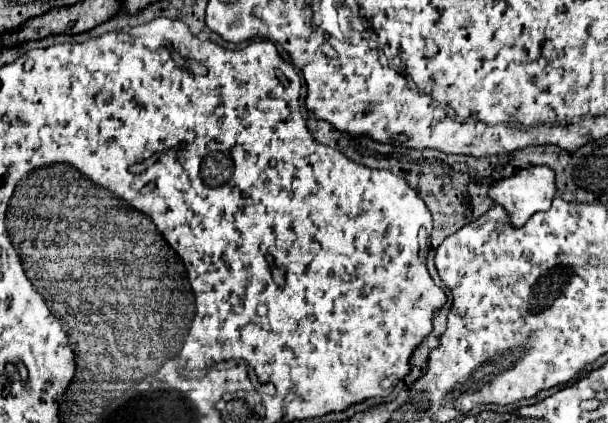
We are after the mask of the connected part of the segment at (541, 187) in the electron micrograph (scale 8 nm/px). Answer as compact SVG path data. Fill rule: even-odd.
M534 166L494 184L490 198L508 210L514 226L522 226L532 214L548 210L556 194L554 172L548 166Z

